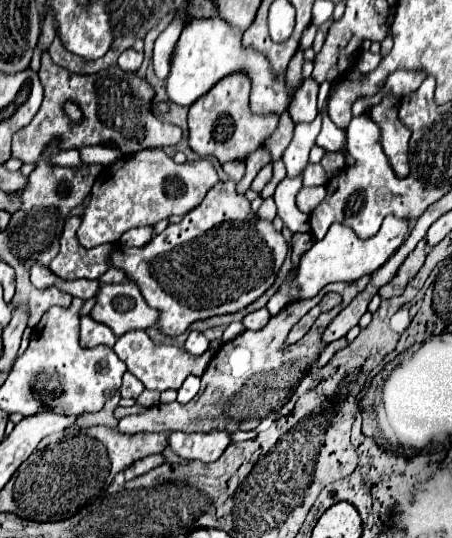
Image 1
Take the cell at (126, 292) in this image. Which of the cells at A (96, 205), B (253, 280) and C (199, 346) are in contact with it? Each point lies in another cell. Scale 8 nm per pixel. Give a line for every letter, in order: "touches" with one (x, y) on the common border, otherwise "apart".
A: apart
B: touches (144, 300)
C: apart

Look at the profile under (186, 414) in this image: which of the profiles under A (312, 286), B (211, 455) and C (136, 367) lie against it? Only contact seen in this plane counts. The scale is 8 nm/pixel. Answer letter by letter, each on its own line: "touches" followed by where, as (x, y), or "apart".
A: touches (319, 291)
B: touches (201, 432)
C: touches (208, 364)

